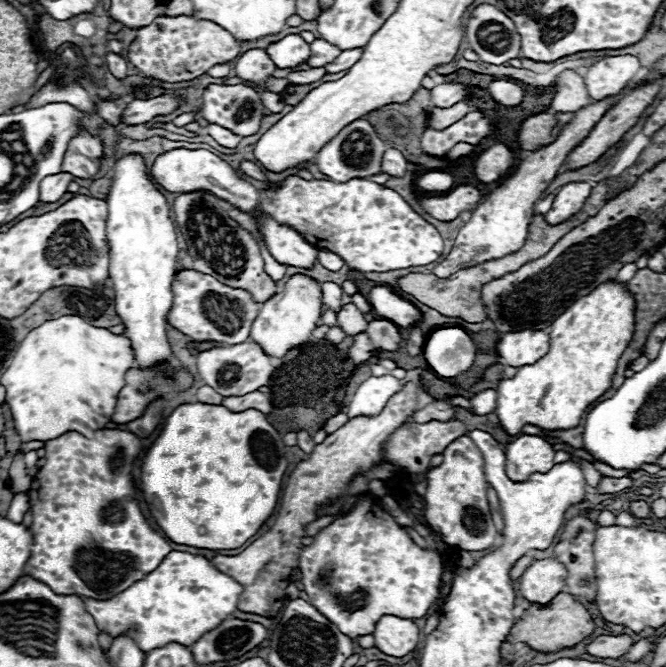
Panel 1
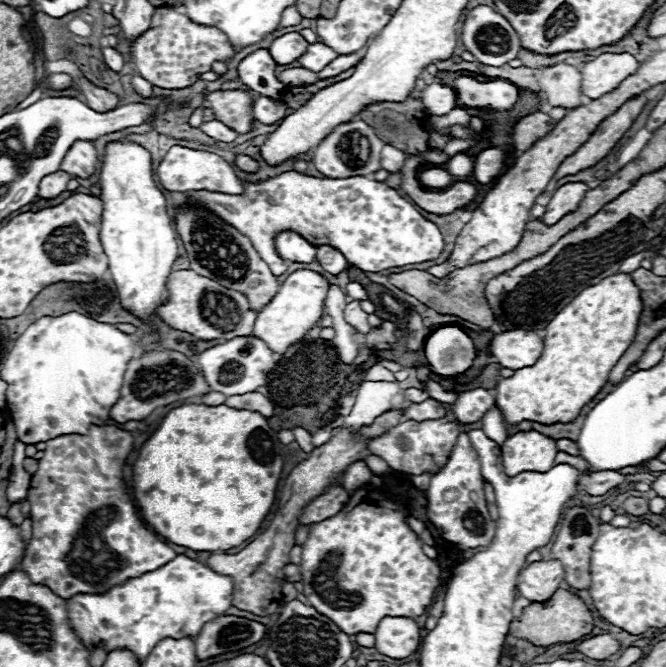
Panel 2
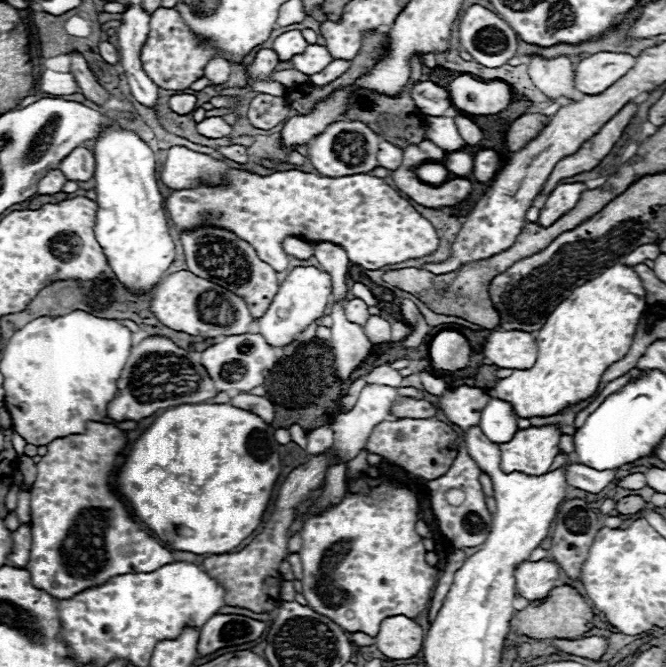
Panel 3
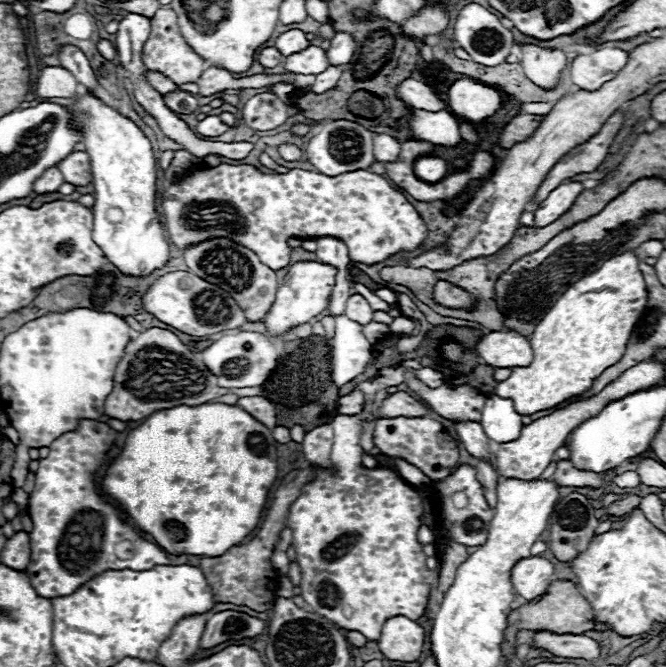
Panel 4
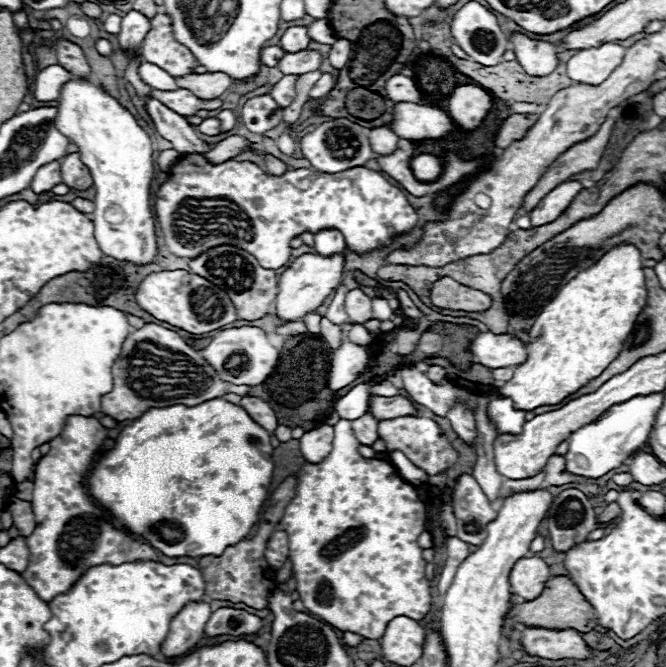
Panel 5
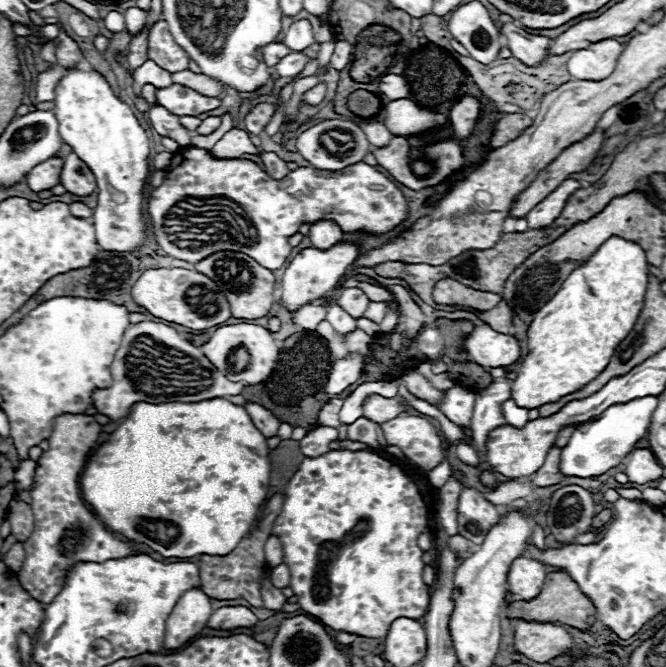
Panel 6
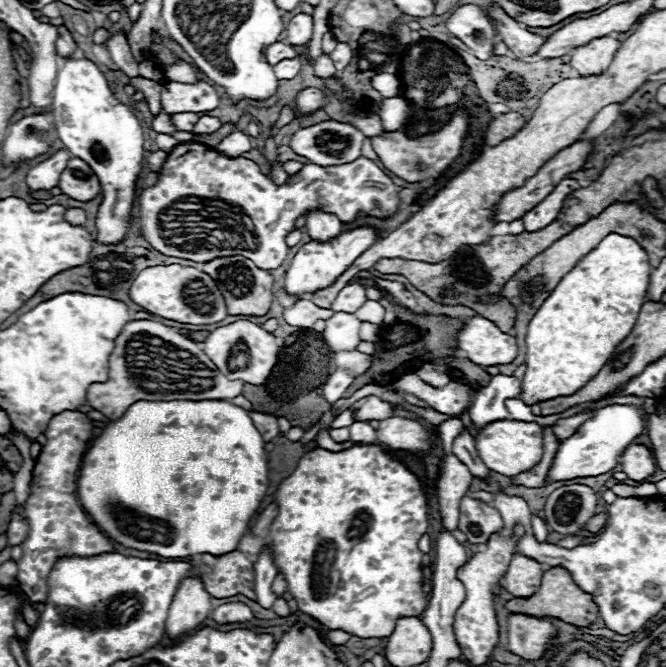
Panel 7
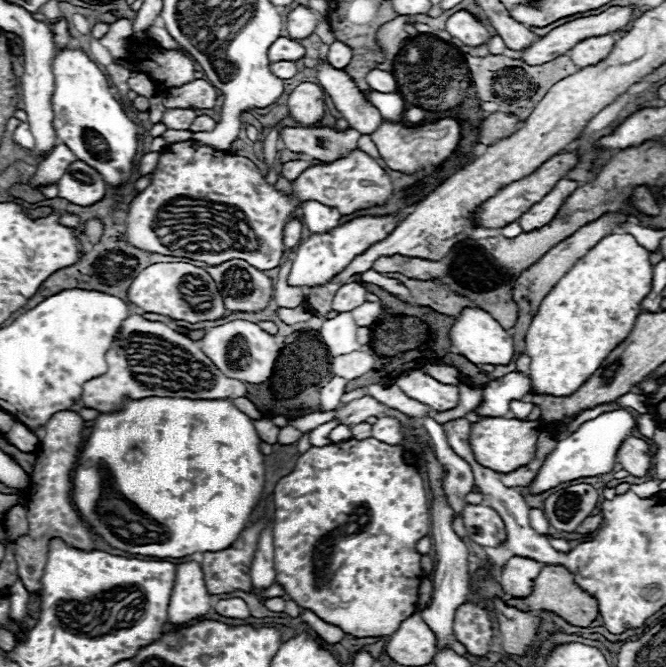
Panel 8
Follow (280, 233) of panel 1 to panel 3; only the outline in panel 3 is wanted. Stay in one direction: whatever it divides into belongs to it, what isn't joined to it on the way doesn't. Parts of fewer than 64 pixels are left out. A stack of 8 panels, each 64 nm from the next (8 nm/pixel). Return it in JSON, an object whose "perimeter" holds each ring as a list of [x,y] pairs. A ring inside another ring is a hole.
{"perimeter":[[[286,236],[284,240],[284,252],[292,258],[298,258],[298,260],[308,260],[312,254],[314,254],[314,248],[304,242],[302,238],[298,236]]]}

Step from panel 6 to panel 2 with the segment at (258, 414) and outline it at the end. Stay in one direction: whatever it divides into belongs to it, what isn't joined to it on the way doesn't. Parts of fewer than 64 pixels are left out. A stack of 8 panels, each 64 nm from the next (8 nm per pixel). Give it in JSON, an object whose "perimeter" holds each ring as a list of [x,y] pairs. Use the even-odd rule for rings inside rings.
{"perimeter":[[[248,392],[242,396],[228,396],[224,404],[230,404],[230,408],[250,408],[254,412],[262,412],[262,416],[266,416],[266,418],[270,418],[274,412],[272,402],[260,392]]]}

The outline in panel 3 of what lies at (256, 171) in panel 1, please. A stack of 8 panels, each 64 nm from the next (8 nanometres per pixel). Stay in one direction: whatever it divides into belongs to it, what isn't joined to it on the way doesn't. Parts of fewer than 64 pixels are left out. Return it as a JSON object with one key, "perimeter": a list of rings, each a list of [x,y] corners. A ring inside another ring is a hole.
{"perimeter":[[[224,146],[224,148],[216,148],[216,150],[220,150],[232,162],[238,162],[238,164],[246,164],[248,162],[244,146]]]}

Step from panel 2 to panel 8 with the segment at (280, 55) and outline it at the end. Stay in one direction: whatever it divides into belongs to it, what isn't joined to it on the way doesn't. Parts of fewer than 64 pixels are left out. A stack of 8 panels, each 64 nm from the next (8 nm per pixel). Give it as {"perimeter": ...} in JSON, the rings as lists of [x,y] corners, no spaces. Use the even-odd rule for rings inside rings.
{"perimeter":[[[298,6],[294,8],[290,14],[288,14],[288,36],[290,40],[304,40],[308,38],[310,34],[314,34],[314,28],[316,28],[316,22],[318,22],[318,16],[304,8],[304,6]]]}

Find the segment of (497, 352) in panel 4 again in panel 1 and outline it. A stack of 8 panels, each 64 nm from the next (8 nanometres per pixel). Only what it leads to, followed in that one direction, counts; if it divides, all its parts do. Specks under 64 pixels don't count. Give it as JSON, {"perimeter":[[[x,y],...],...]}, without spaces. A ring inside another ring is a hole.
{"perimeter":[[[544,330],[508,332],[498,342],[498,354],[508,366],[526,366],[538,362],[550,350],[550,336]]]}

